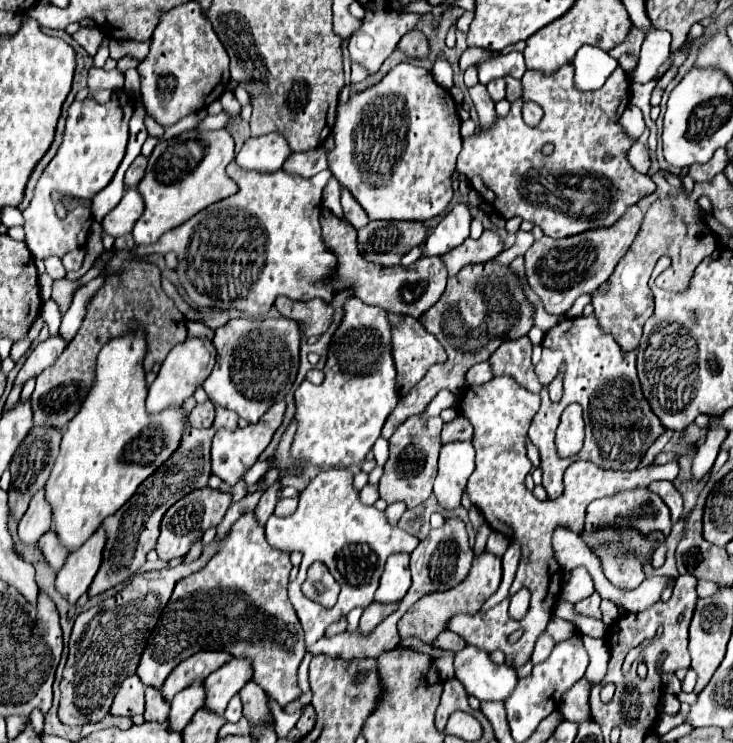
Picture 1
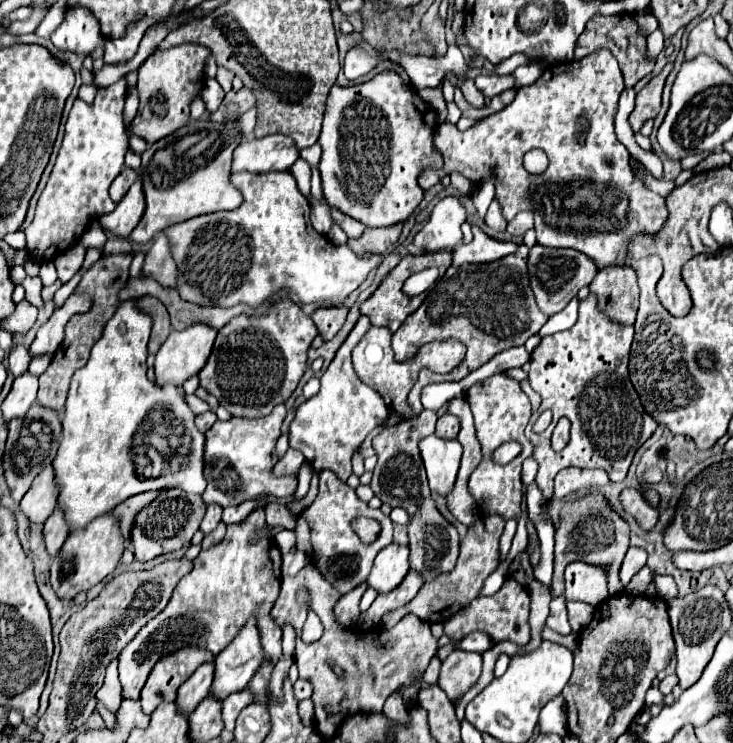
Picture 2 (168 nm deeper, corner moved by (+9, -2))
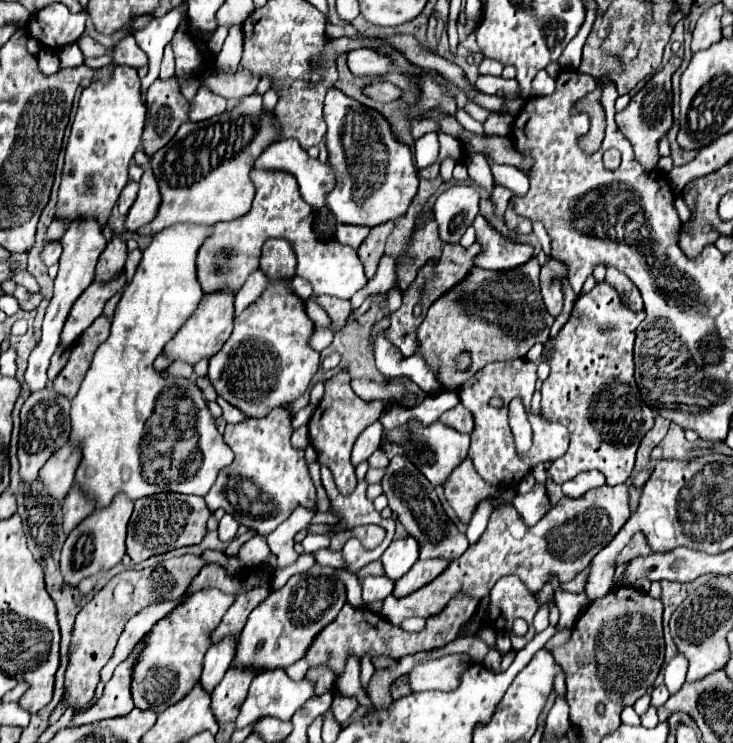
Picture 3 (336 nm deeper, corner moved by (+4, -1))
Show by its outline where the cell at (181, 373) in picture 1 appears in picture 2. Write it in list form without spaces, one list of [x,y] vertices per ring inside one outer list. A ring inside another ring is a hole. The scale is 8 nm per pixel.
[[[197,323],[191,325],[183,331],[171,331],[169,337],[165,339],[165,343],[161,345],[161,349],[155,355],[155,375],[157,375],[157,383],[165,385],[165,383],[173,383],[177,387],[181,387],[189,377],[197,375],[201,371],[201,367],[207,363],[209,353],[213,349],[213,341],[217,337],[217,329],[213,329],[207,323]]]

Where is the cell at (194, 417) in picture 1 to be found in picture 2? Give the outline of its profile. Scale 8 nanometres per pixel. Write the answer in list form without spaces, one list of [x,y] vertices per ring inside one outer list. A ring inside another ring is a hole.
[[[209,411],[209,413],[203,413],[203,415],[197,415],[195,417],[197,421],[195,421],[195,425],[197,425],[197,429],[201,431],[201,433],[207,433],[211,427],[213,427],[213,423],[217,421],[217,415],[213,413],[213,411]]]

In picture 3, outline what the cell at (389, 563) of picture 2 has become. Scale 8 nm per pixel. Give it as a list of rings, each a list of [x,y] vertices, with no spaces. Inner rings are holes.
[[[412,536],[394,540],[380,558],[384,572],[390,580],[400,580],[416,560],[418,560],[418,542]]]

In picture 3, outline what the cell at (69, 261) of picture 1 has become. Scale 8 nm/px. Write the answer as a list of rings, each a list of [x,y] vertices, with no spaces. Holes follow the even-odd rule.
[[[84,218],[84,220],[76,220],[68,230],[66,234],[62,236],[62,246],[64,246],[64,252],[60,256],[60,270],[58,270],[58,276],[54,280],[54,296],[48,304],[48,310],[46,310],[46,316],[44,316],[44,324],[42,324],[42,340],[40,344],[34,348],[34,352],[30,354],[28,358],[28,368],[26,368],[26,374],[24,374],[24,380],[30,388],[30,392],[38,392],[46,386],[46,370],[50,366],[50,358],[52,354],[56,352],[58,348],[58,340],[60,340],[60,330],[62,330],[62,324],[74,304],[74,300],[92,284],[94,280],[94,266],[96,266],[96,260],[98,260],[98,254],[104,252],[104,246],[106,246],[106,240],[102,236],[102,228],[98,226],[98,222],[94,218]]]

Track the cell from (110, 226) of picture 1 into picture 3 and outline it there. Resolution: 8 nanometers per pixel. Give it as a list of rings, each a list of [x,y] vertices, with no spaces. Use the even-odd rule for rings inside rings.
[[[150,168],[144,170],[144,176],[140,180],[140,190],[138,190],[138,198],[132,204],[130,212],[126,214],[124,226],[128,232],[136,232],[140,226],[152,222],[152,218],[156,216],[156,210],[160,206],[160,192],[158,192],[158,182],[152,174]]]

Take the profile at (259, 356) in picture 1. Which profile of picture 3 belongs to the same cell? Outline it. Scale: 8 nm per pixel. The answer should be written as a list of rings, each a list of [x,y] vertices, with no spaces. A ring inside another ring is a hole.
[[[268,240],[264,244],[260,268],[274,280],[274,284],[270,284],[254,304],[250,304],[240,316],[234,318],[234,330],[232,330],[230,338],[226,340],[222,350],[210,358],[208,378],[210,378],[212,386],[216,388],[218,396],[222,396],[232,406],[240,408],[250,418],[264,418],[270,410],[274,410],[282,404],[290,404],[296,398],[300,398],[306,392],[312,376],[318,370],[320,354],[310,346],[310,338],[314,334],[314,324],[306,314],[304,302],[290,290],[290,286],[286,282],[280,282],[284,278],[294,276],[294,266],[296,266],[296,258],[294,258],[288,242]]]

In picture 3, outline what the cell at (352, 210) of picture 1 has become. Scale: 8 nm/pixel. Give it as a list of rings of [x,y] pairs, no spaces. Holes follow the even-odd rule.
[[[336,224],[336,238],[338,242],[344,242],[352,248],[358,248],[366,236],[368,236],[370,228],[368,226],[350,226],[350,224]]]

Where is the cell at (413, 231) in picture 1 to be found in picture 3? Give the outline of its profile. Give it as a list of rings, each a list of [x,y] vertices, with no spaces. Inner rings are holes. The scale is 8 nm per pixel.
[[[384,222],[384,224],[372,228],[368,238],[360,244],[358,254],[360,254],[360,260],[364,262],[368,278],[374,276],[376,266],[378,266],[382,254],[384,254],[384,244],[386,244],[386,240],[388,240],[392,230],[394,230],[394,222]]]

